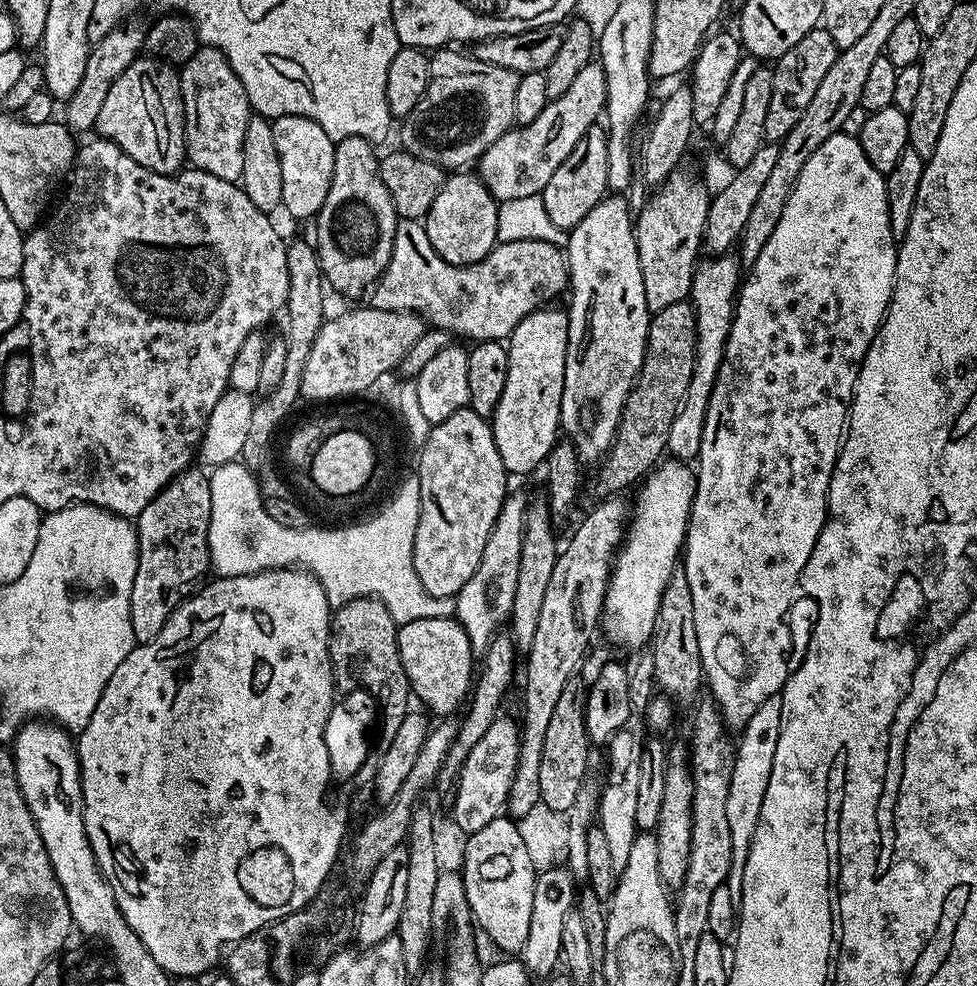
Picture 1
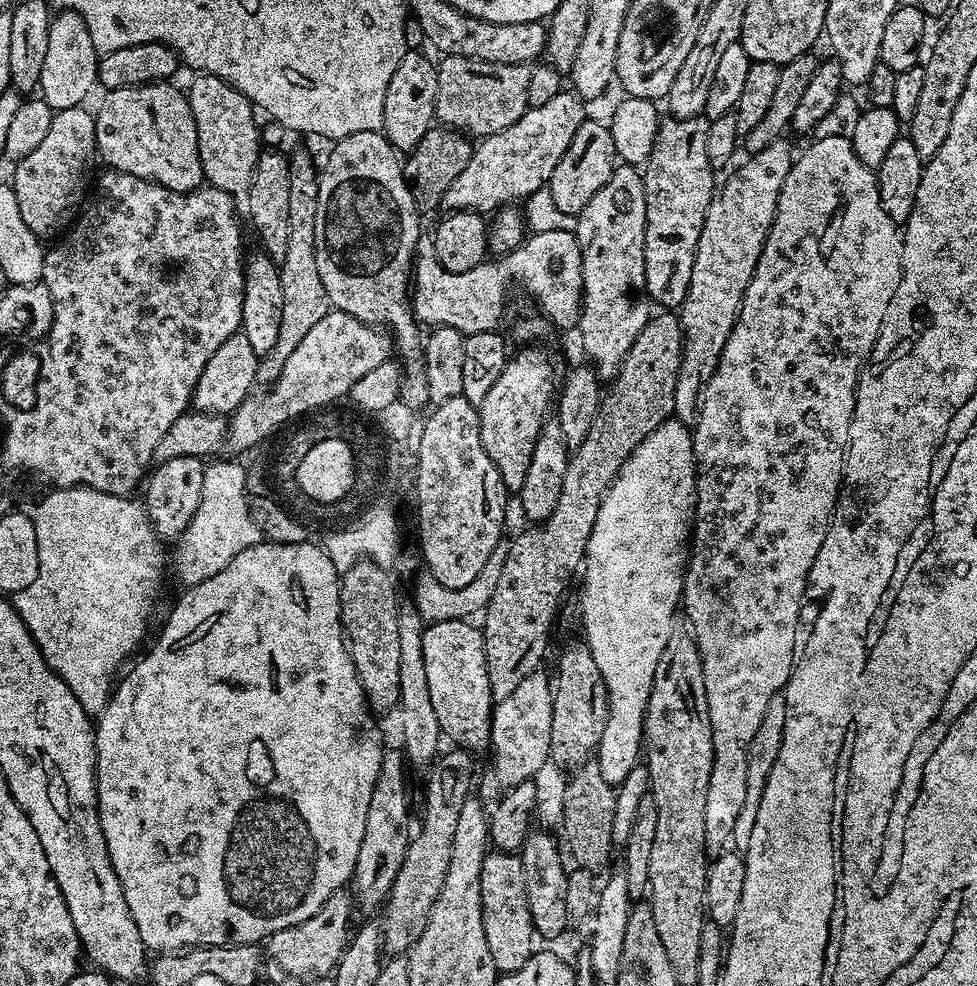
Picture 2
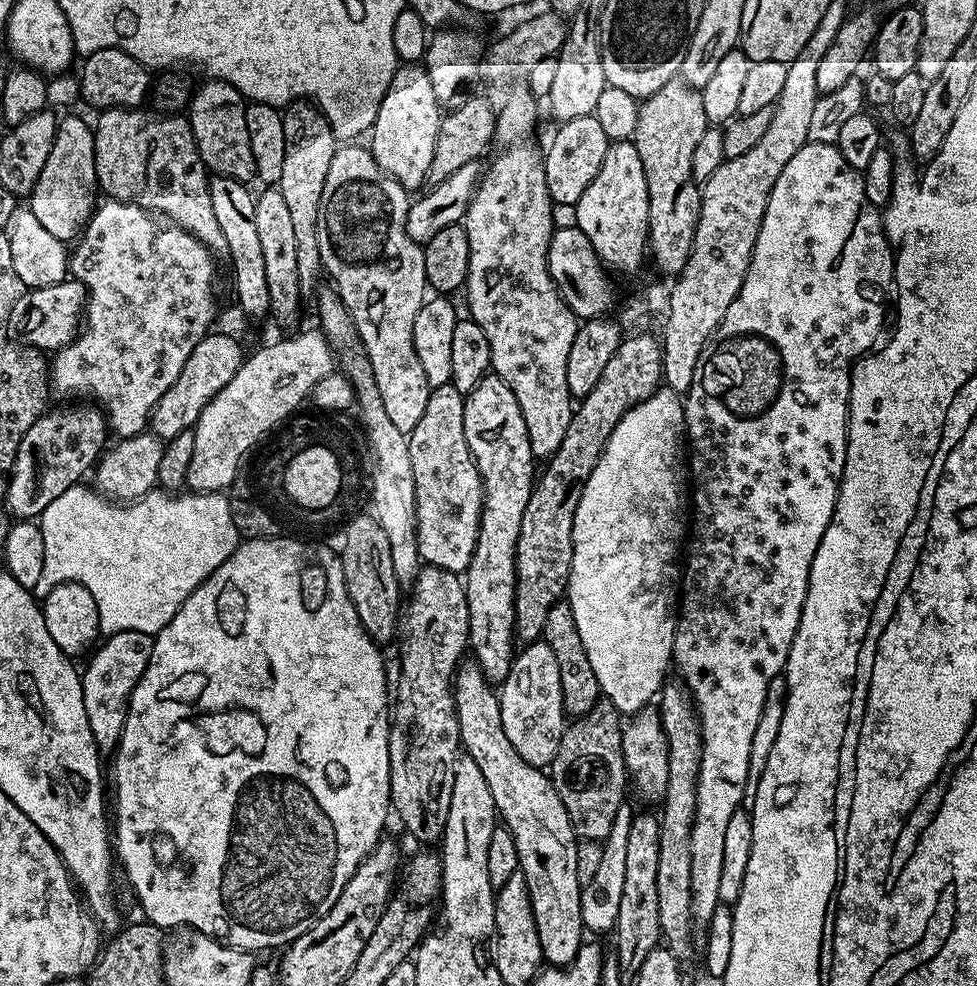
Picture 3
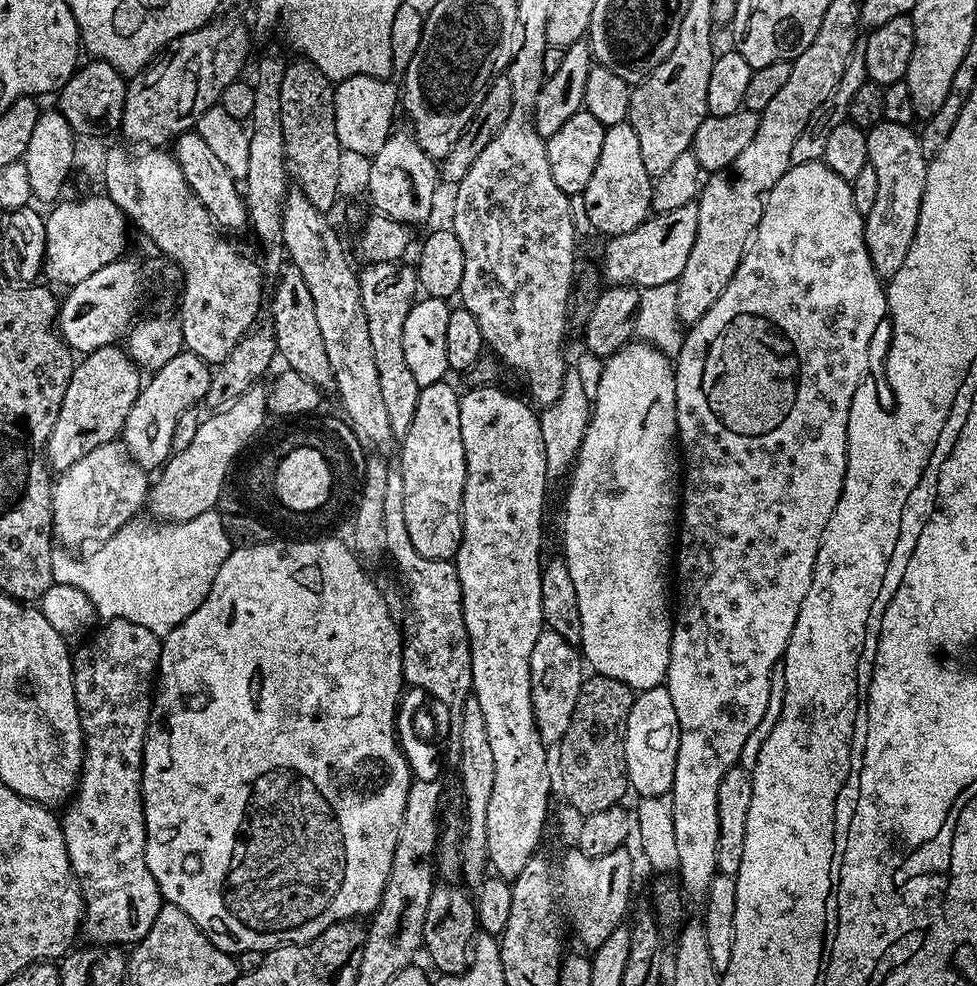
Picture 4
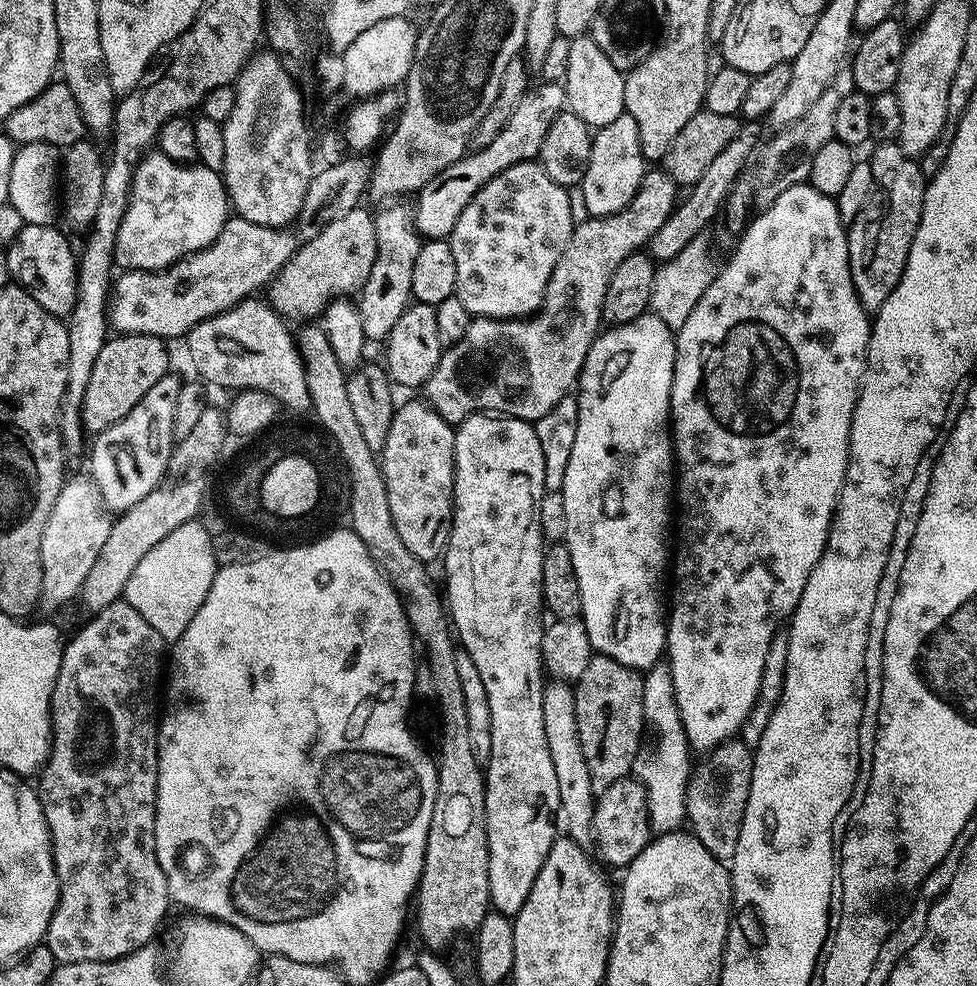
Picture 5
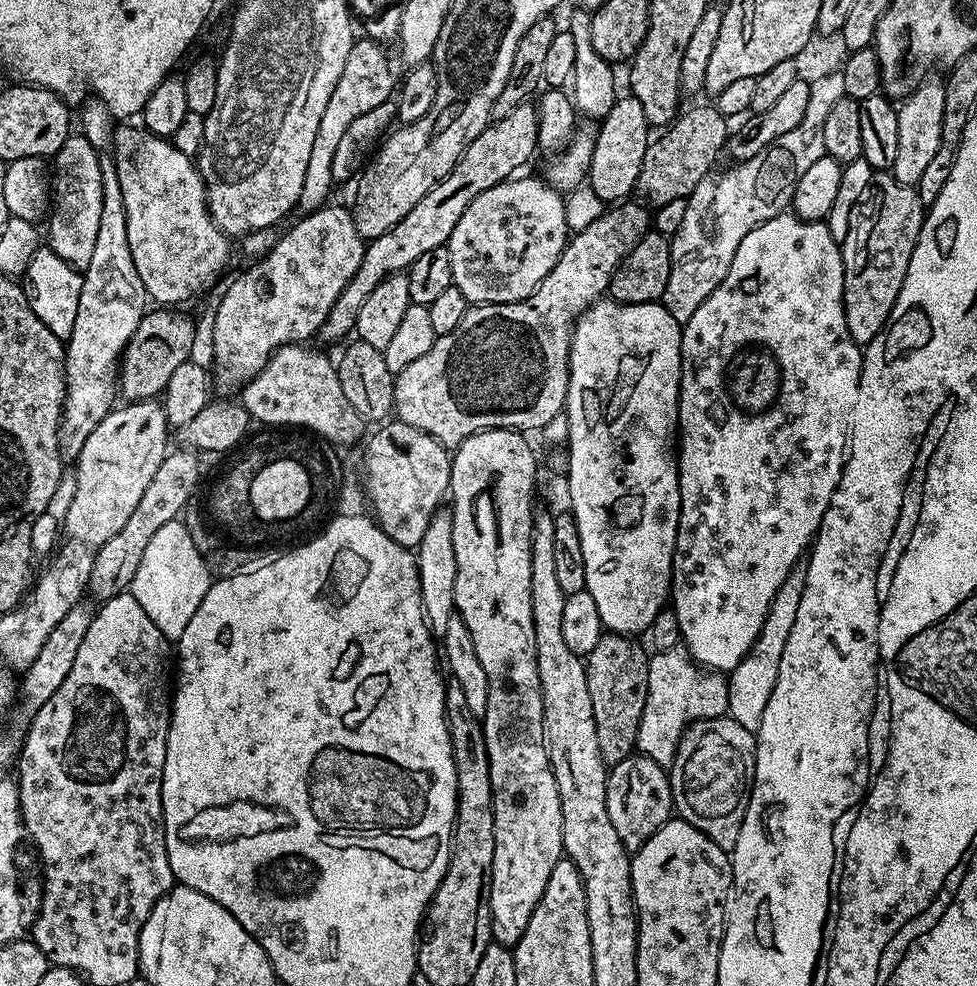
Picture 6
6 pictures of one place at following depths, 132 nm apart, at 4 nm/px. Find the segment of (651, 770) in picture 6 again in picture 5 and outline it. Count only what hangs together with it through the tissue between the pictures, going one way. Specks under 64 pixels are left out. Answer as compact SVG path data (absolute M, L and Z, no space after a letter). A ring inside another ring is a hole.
M635 778L619 780L614 782L614 786L597 795L592 835L595 851L600 851L599 859L609 869L610 867L627 869L628 865L634 862L634 858L642 854L648 841L653 839L654 833L648 820L647 790L639 780Z

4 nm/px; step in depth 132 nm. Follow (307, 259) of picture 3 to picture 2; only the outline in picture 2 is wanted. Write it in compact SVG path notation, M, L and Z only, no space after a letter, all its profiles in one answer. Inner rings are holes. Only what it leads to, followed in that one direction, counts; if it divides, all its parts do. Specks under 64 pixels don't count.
M308 152L291 153L288 156L290 166L290 238L286 245L286 258L278 261L280 281L282 282L282 322L278 326L278 338L274 347L258 359L255 387L267 390L278 382L290 354L298 347L298 342L321 318L326 318L330 305L326 289L318 274L318 263L315 258L315 214L318 209L320 177L318 164L312 161Z

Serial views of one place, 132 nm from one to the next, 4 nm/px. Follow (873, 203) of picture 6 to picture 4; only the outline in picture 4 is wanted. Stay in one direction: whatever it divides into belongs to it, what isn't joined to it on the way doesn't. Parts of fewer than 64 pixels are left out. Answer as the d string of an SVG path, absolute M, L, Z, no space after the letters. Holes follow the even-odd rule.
M882 121L878 126L867 129L866 150L868 151L868 167L878 174L878 195L874 197L874 206L864 217L864 241L870 254L870 262L874 270L882 278L890 278L898 274L906 253L910 251L910 242L918 226L918 214L922 206L922 198L926 190L926 174L928 173L929 157L922 154L919 135L907 124Z

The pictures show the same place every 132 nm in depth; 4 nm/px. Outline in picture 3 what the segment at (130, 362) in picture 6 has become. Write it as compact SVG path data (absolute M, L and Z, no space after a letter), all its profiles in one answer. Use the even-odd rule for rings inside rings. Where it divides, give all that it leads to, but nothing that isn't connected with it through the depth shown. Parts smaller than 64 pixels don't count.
M88 402L73 404L76 404L73 408L60 408L57 412L45 411L36 419L34 426L26 430L12 463L8 489L2 494L9 517L14 516L12 518L21 521L38 518L46 506L54 502L54 498L59 498L65 490L81 483L85 479L83 476L93 471L105 451L110 437L105 413Z

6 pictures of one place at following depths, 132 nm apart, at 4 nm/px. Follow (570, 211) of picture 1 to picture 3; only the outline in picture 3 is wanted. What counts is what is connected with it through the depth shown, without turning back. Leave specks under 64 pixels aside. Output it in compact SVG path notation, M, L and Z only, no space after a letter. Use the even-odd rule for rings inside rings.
M593 114L582 118L570 118L559 125L560 129L552 136L544 152L546 182L550 190L553 205L570 203L576 205L578 198L586 194L586 186L594 182L594 174L602 167L602 158L606 158L609 138L602 130L601 123Z

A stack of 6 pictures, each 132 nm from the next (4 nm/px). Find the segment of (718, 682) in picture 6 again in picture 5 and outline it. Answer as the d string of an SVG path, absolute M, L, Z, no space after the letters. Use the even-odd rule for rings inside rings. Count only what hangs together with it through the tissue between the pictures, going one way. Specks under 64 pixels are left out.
M664 662L658 663L647 669L643 677L644 719L651 732L653 730L656 740L649 749L643 749L636 756L631 775L647 790L648 820L653 833L664 835L681 829L687 819L685 798L692 773L692 751L674 698L671 667Z

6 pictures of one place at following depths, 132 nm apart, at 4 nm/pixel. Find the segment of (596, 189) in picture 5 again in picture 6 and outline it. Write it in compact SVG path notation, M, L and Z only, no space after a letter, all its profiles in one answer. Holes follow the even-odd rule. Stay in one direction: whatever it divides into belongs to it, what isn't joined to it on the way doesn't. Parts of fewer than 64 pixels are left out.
M620 94L598 126L600 128L595 129L594 158L590 158L586 184L594 190L594 194L598 194L598 198L606 202L620 202L633 195L636 179L642 170L642 158L646 158L650 143L650 125L642 110L642 102L631 94Z

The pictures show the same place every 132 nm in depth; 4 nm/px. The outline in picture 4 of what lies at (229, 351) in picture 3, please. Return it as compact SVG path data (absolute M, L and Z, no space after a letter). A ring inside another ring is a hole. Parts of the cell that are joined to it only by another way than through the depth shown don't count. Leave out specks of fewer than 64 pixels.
M182 350L166 366L155 369L141 387L124 423L122 443L132 460L145 470L159 469L172 455L174 426L187 408L196 408L207 397L213 369L198 354Z

